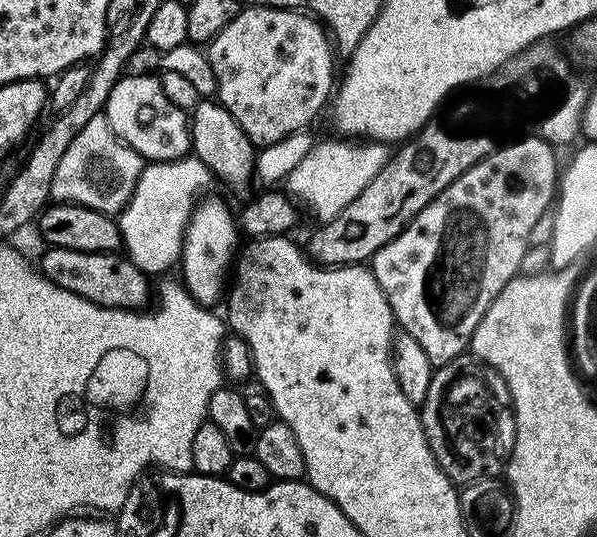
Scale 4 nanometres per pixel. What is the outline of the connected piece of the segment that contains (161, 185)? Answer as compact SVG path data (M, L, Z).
M186 155L175 161L154 161L146 164L135 183L134 193L119 214L121 227L121 243L124 256L134 261L145 273L156 275L165 273L169 268L176 266L181 260L181 248L185 242L185 229L198 201L210 192L209 184L214 183L215 177L209 168L199 158Z

